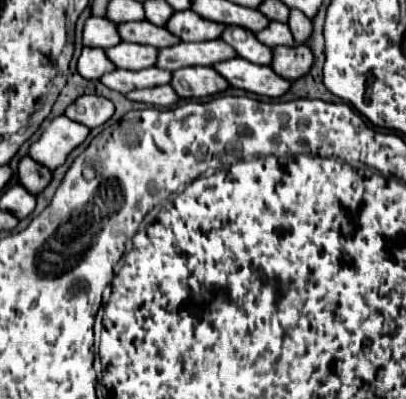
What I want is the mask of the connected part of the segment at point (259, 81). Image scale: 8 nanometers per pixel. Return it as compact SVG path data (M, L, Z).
M242 57L222 61L214 65L214 69L236 89L244 89L248 93L264 95L264 97L280 97L290 89L290 81L278 77L270 67L250 63Z

